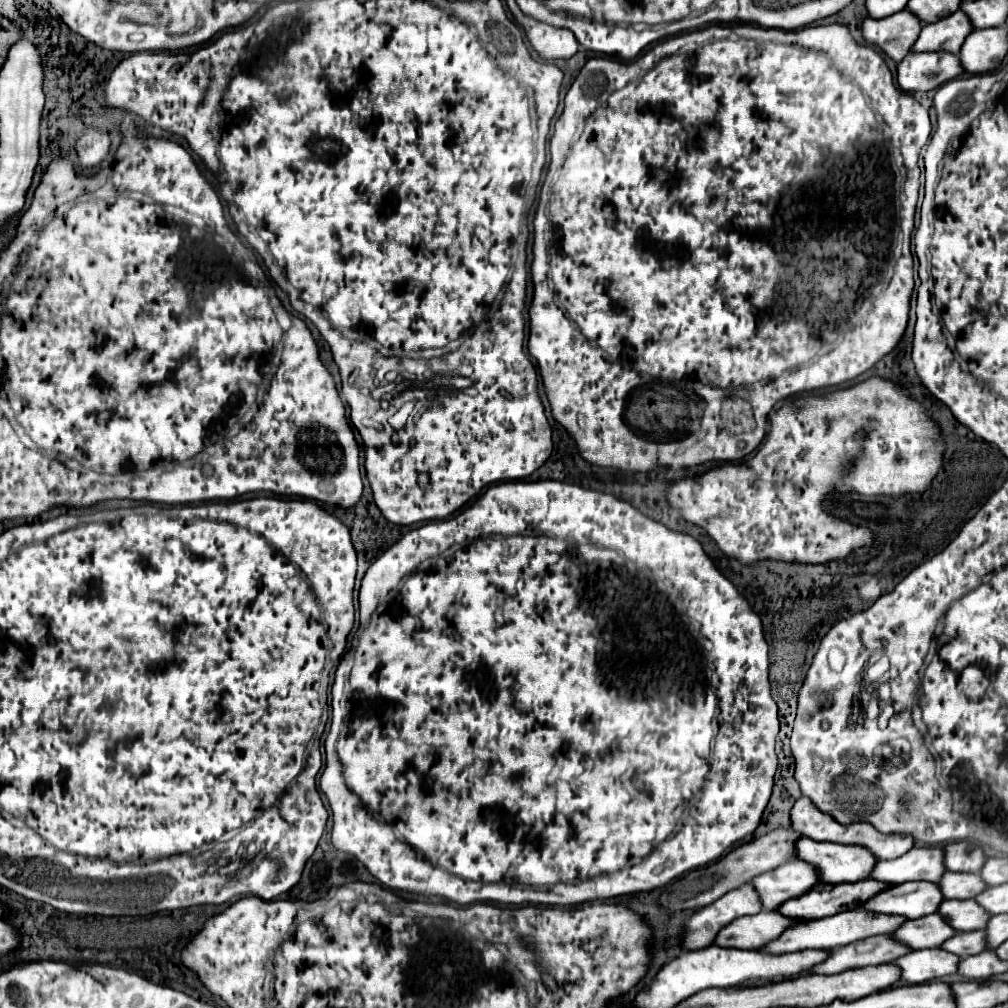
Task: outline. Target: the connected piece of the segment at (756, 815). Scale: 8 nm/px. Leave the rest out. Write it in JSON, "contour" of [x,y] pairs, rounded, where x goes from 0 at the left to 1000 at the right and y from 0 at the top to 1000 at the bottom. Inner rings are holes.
{"contour":[[[552,476],[498,478],[487,481],[468,502],[464,502],[462,506],[450,510],[448,514],[425,518],[419,524],[413,524],[413,526],[405,528],[403,532],[399,532],[391,542],[387,542],[363,565],[359,581],[357,581],[355,597],[357,597],[357,623],[353,626],[349,637],[351,641],[351,661],[349,661],[349,667],[347,667],[347,673],[345,673],[347,685],[343,688],[339,685],[331,685],[331,694],[328,695],[328,721],[321,737],[321,739],[329,740],[323,740],[323,750],[325,752],[323,752],[323,762],[319,766],[319,772],[317,772],[317,782],[323,788],[325,800],[329,808],[331,808],[331,819],[329,819],[328,824],[328,833],[331,841],[337,843],[337,845],[349,847],[351,851],[355,851],[365,861],[365,865],[371,871],[375,871],[379,877],[383,877],[385,881],[397,883],[397,885],[403,885],[403,887],[411,887],[411,889],[438,891],[440,895],[448,895],[448,897],[456,897],[456,899],[472,897],[472,895],[488,895],[488,897],[496,895],[496,897],[508,897],[508,899],[510,897],[512,899],[516,899],[516,897],[571,899],[571,897],[579,897],[579,895],[585,895],[585,893],[611,891],[611,889],[617,889],[617,887],[629,887],[629,885],[639,885],[639,883],[655,881],[655,879],[663,877],[665,873],[673,871],[679,865],[685,865],[688,861],[694,861],[694,859],[700,859],[704,855],[714,853],[730,835],[738,833],[740,829],[744,831],[748,827],[748,823],[752,821],[756,806],[758,806],[758,802],[762,798],[762,792],[766,788],[768,768],[770,768],[770,762],[772,762],[772,752],[770,752],[770,746],[768,746],[768,736],[770,736],[770,730],[772,730],[774,724],[774,716],[772,700],[770,700],[770,696],[768,696],[768,692],[764,688],[762,639],[758,635],[756,617],[754,617],[752,609],[746,607],[746,603],[742,601],[742,597],[738,595],[738,591],[710,565],[710,562],[706,560],[706,556],[696,546],[694,538],[688,536],[687,532],[663,526],[659,520],[641,514],[631,504],[627,504],[623,498],[619,498],[615,494],[609,494],[608,490],[581,486],[581,484],[575,484],[575,482]],[[591,601],[599,601],[599,609],[595,609],[595,605],[591,605]],[[615,613],[627,613],[627,615],[631,615],[633,621],[623,621],[623,615],[615,615]],[[700,654],[707,654],[707,658],[710,657],[710,669],[714,673],[714,679],[712,679],[712,685],[710,685],[710,688],[712,688],[710,696],[706,696],[706,683],[708,683],[708,679],[706,679],[706,663],[704,663],[704,675],[702,675],[700,657],[696,657],[696,655]],[[706,732],[708,732],[708,742],[706,742],[706,760],[704,760],[704,736],[706,736]],[[694,782],[696,782],[696,788],[694,788],[690,800],[687,802],[685,810],[679,813],[677,821],[671,827],[667,827],[669,821],[671,821],[671,817],[673,817],[673,813],[675,813],[675,810],[677,810],[677,806],[679,806],[679,802],[692,790]],[[534,786],[540,786],[540,792],[534,792]],[[659,823],[663,827],[667,827],[667,829],[659,831]]]}

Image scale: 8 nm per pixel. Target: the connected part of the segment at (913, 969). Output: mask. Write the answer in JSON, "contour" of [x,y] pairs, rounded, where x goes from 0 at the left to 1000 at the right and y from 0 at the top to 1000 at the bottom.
{"contour":[[[933,940],[923,942],[907,942],[899,946],[897,950],[889,950],[885,954],[895,964],[895,974],[899,976],[915,976],[927,970],[935,970],[948,964],[952,950],[946,946],[940,946]]]}

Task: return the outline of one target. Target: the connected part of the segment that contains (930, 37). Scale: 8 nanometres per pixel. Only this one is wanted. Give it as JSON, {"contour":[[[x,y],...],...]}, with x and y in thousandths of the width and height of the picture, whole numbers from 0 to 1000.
{"contour":[[[952,10],[931,20],[925,24],[919,24],[909,40],[909,44],[905,46],[905,52],[944,52],[950,54],[954,42],[958,40],[958,36],[964,32],[964,24],[960,20],[958,14],[954,14]]]}

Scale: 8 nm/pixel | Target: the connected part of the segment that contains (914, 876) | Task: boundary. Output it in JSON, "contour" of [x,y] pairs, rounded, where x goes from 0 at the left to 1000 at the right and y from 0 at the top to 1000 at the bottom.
{"contour":[[[905,841],[889,853],[871,853],[861,871],[891,879],[905,873],[931,875],[937,865],[935,841]]]}

